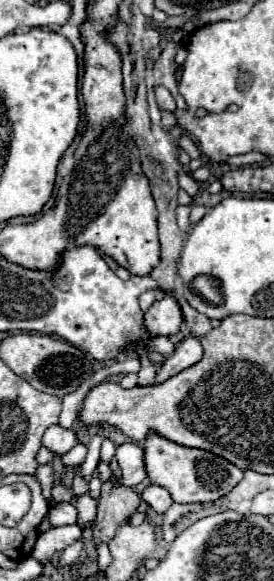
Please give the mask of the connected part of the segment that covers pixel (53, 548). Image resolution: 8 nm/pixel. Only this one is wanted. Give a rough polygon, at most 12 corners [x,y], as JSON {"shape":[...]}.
{"shape":[[78,525],[52,527],[38,535],[34,557],[40,565],[80,537]]}

